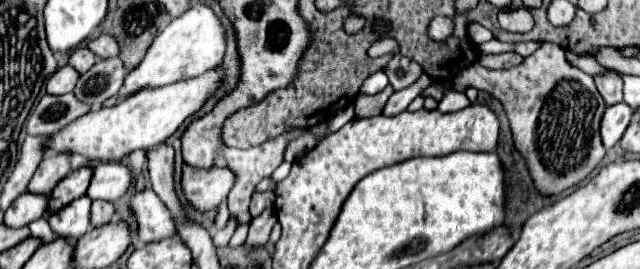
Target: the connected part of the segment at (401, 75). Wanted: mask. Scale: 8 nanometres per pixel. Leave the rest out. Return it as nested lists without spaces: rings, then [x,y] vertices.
[[[401,54],[394,55],[394,58],[386,64],[384,68],[386,76],[390,78],[390,84],[394,86],[394,90],[402,90],[406,86],[410,86],[412,82],[416,82],[416,78],[423,74],[421,66]]]

